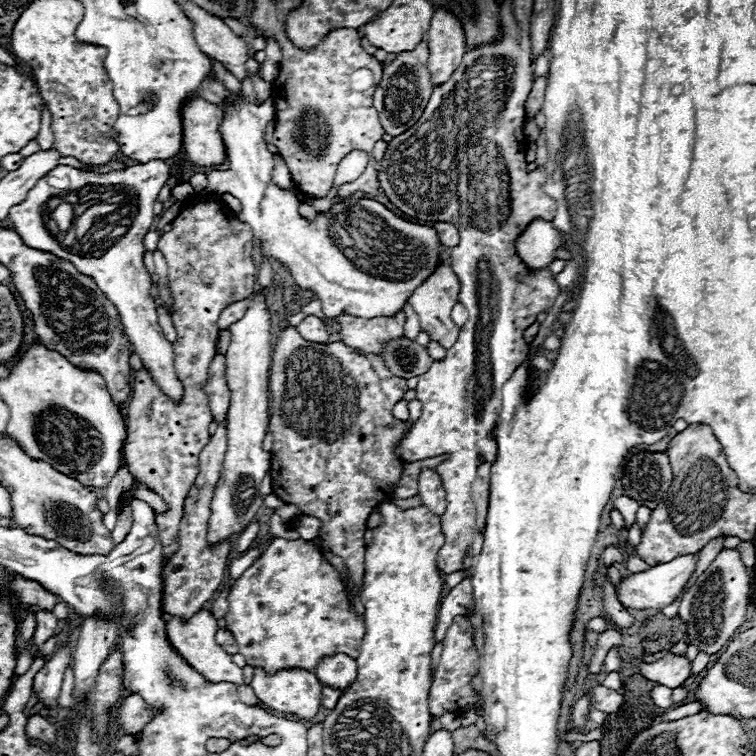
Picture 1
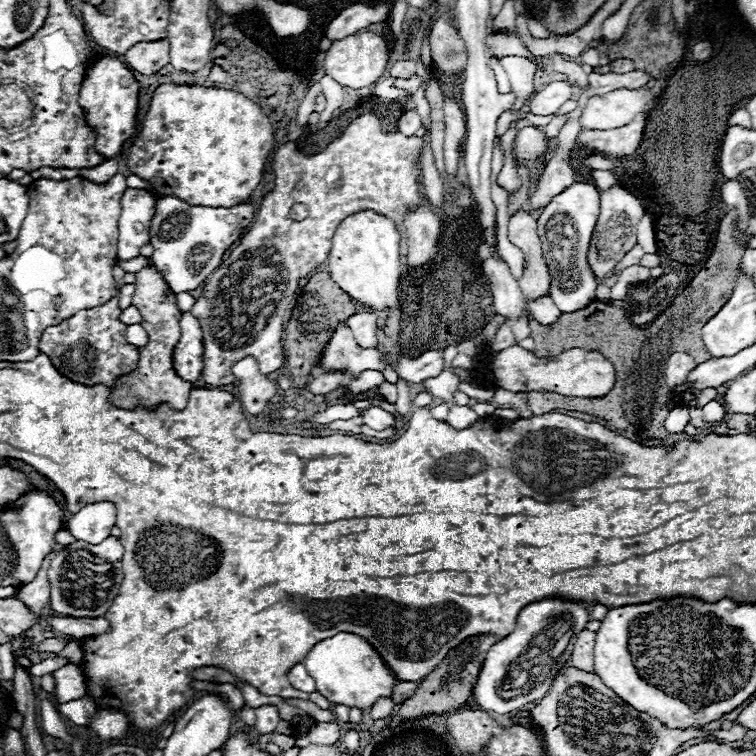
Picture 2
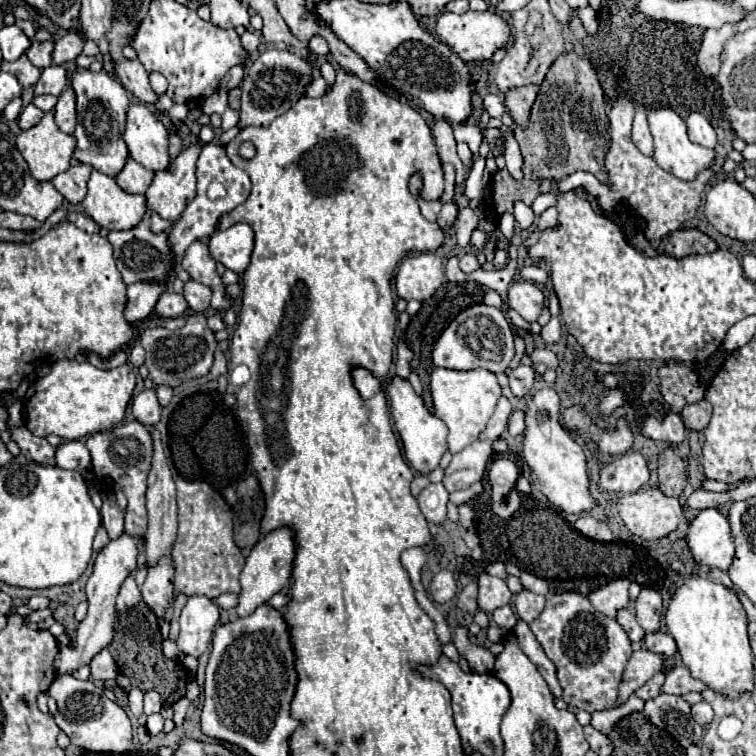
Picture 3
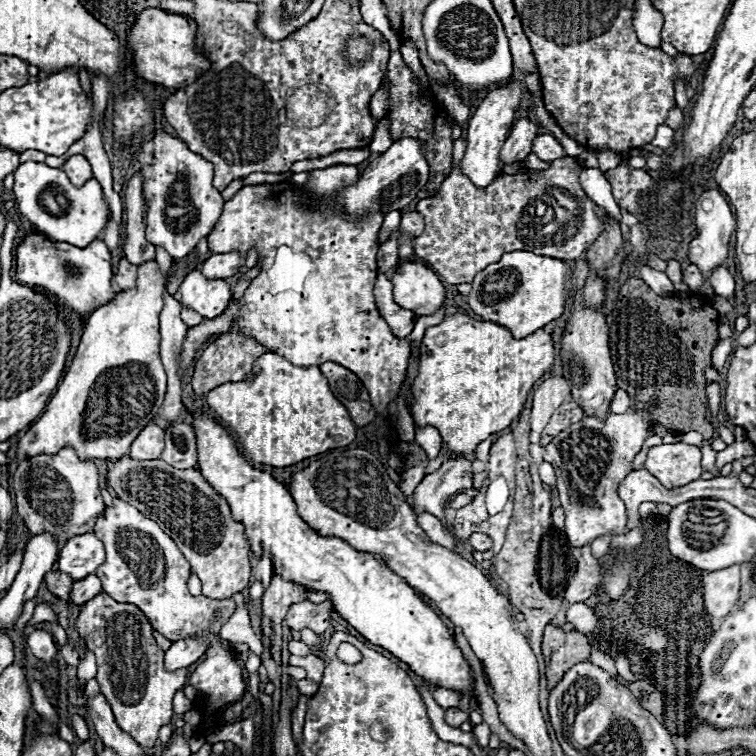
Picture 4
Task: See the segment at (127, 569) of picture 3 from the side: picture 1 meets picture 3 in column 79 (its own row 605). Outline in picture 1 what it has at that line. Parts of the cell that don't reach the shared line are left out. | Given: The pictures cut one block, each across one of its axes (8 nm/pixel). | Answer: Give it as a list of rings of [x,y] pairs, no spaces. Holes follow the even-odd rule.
[[[700,552],[696,554],[684,554],[684,556],[676,556],[674,560],[666,562],[666,564],[660,564],[660,566],[654,566],[646,572],[638,572],[638,574],[632,574],[630,578],[626,578],[618,588],[618,598],[620,602],[626,606],[626,608],[642,608],[642,610],[648,610],[648,608],[656,608],[656,610],[662,610],[664,606],[672,604],[676,598],[682,596],[690,576],[694,574],[696,570],[696,564],[698,564],[698,556]]]

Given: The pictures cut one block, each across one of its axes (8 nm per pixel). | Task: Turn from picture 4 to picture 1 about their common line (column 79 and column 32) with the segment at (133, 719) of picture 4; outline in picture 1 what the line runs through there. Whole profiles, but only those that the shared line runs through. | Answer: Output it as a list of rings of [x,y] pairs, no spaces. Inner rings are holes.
[[[22,612],[22,616],[26,616],[24,618],[24,622],[22,622],[22,628],[20,628],[20,634],[22,634],[22,638],[24,638],[24,642],[34,634],[34,628],[36,628],[36,618],[32,616],[32,614],[26,614],[26,612]]]

